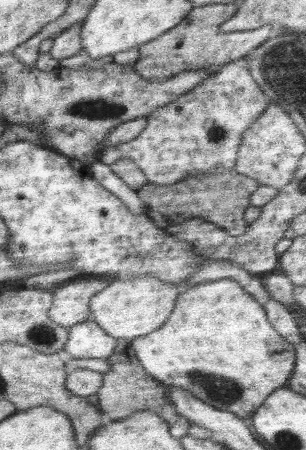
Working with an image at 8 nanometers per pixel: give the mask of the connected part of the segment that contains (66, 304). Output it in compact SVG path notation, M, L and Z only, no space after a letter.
M111 277L103 279L81 279L52 288L54 294L50 317L59 325L71 327L90 319L91 298L112 282Z

